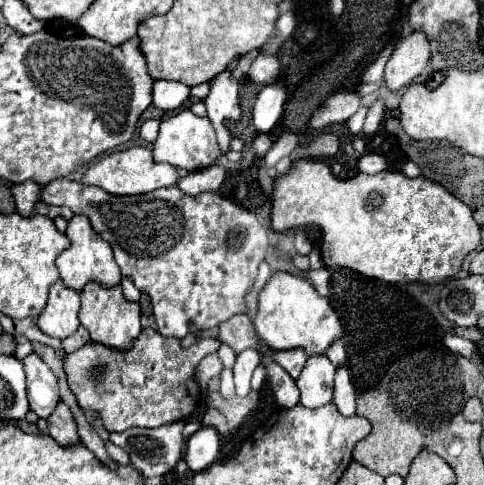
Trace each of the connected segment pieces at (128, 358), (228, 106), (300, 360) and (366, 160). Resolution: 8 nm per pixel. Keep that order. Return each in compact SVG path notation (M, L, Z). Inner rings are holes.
M146 327L134 339L134 345L128 351L88 341L78 351L66 355L64 371L80 409L98 411L108 431L126 431L130 427L160 427L192 415L200 399L196 367L208 353L218 351L218 347L218 339L204 337L186 349L180 345L180 341L166 339L158 331ZM112 367L118 377L108 381L106 375Z
M222 71L216 79L214 85L208 93L208 97L204 99L206 109L208 109L208 117L214 123L216 129L216 141L218 147L222 151L222 155L226 155L230 151L230 131L224 127L224 119L238 121L241 119L242 111L238 105L238 83L230 81L230 71Z
M288 349L288 351L276 351L274 359L282 369L286 369L290 373L292 379L298 379L302 367L308 361L308 355L302 349Z
M368 153L356 161L356 169L362 173L380 173L388 169L388 161L378 153Z

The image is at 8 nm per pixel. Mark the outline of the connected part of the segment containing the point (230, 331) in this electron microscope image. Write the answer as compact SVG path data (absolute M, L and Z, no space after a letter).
M234 315L228 321L220 323L220 341L230 345L236 353L249 347L257 349L262 354L269 350L261 344L248 315Z

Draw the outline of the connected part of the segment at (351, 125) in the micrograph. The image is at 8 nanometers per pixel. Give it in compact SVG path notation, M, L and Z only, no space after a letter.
M360 107L360 109L358 109L358 111L356 111L348 121L346 121L346 125L348 125L348 131L350 131L350 133L354 133L354 135L358 135L358 133L360 133L366 113L368 113L368 109L366 109L366 107Z

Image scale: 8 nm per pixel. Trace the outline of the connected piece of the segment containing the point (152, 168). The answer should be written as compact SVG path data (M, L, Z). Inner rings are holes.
M138 145L126 151L116 151L116 153L106 155L104 159L90 165L82 177L84 185L96 185L110 195L142 195L154 189L172 187L176 185L176 181L178 181L178 173L174 167L166 163L156 163L152 159L152 151L146 147L138 147Z

